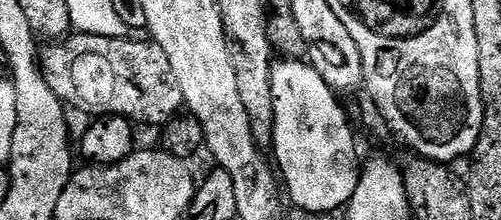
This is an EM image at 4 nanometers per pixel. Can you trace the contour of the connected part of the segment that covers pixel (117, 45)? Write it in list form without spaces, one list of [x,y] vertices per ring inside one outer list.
[[[74,32],[72,35],[66,36],[64,39],[58,40],[56,43],[49,45],[40,50],[39,60],[41,62],[41,74],[47,79],[47,87],[51,87],[51,91],[55,91],[55,95],[70,110],[78,109],[81,113],[93,113],[94,118],[110,116],[110,117],[128,117],[130,121],[141,125],[157,125],[156,127],[164,127],[178,116],[177,112],[182,112],[185,100],[183,99],[183,91],[179,87],[179,79],[175,79],[175,71],[171,71],[171,59],[167,59],[167,55],[163,55],[163,47],[159,47],[156,41],[152,39],[144,39],[145,41],[133,41],[129,37],[104,37],[103,35],[91,35],[90,33]]]

